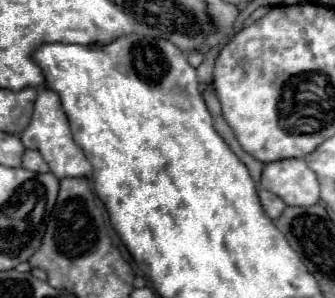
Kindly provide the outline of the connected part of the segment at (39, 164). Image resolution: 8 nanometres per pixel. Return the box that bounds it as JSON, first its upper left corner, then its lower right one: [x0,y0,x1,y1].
[22,151,48,173]

